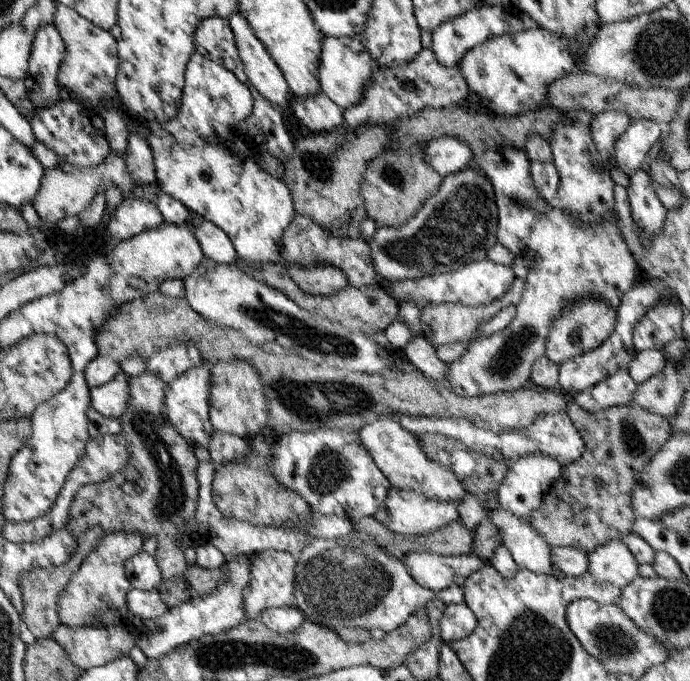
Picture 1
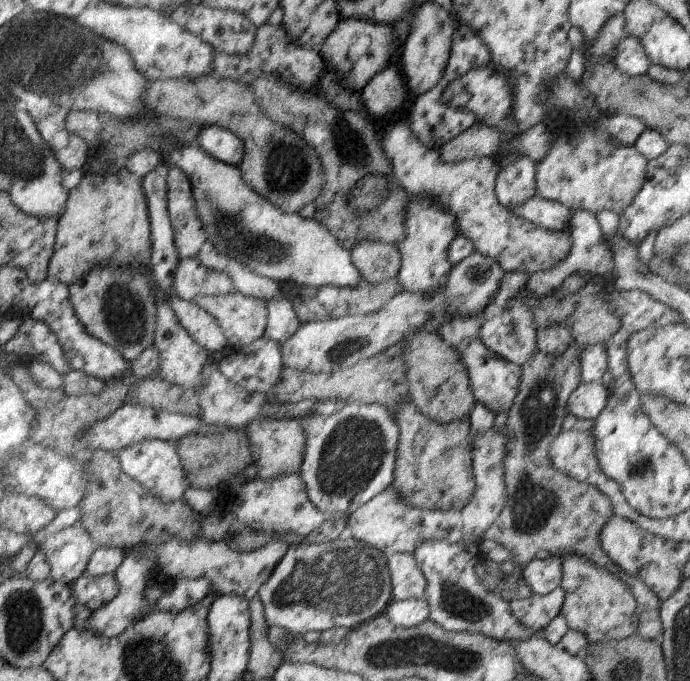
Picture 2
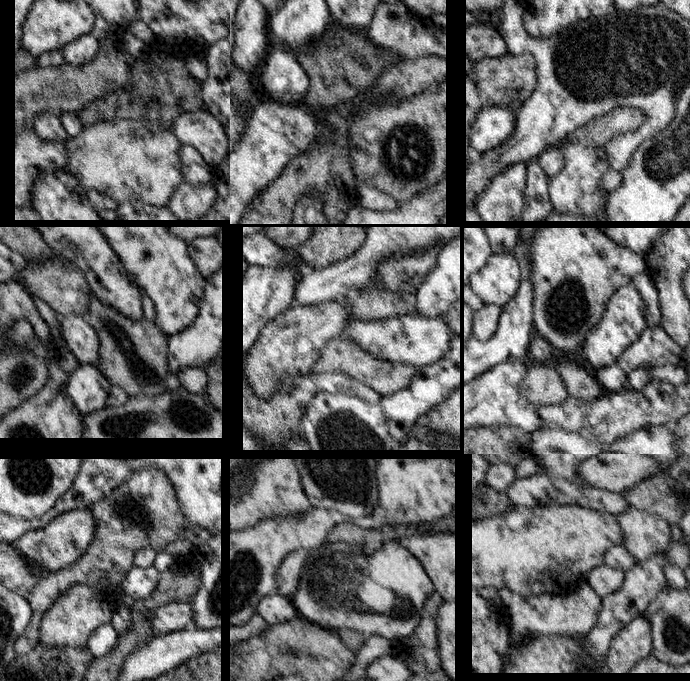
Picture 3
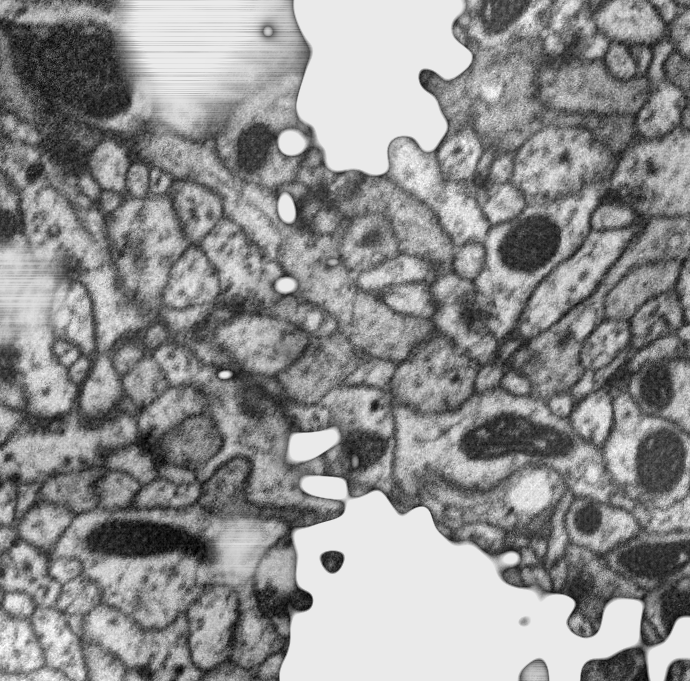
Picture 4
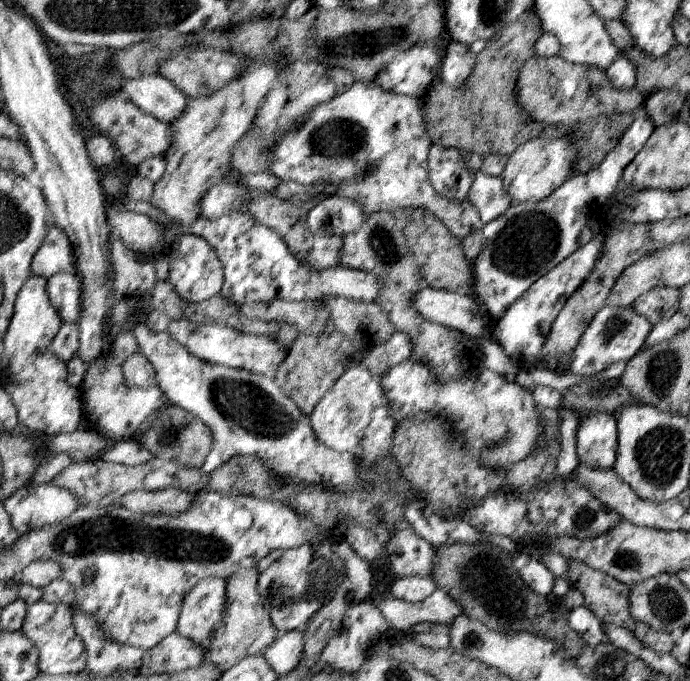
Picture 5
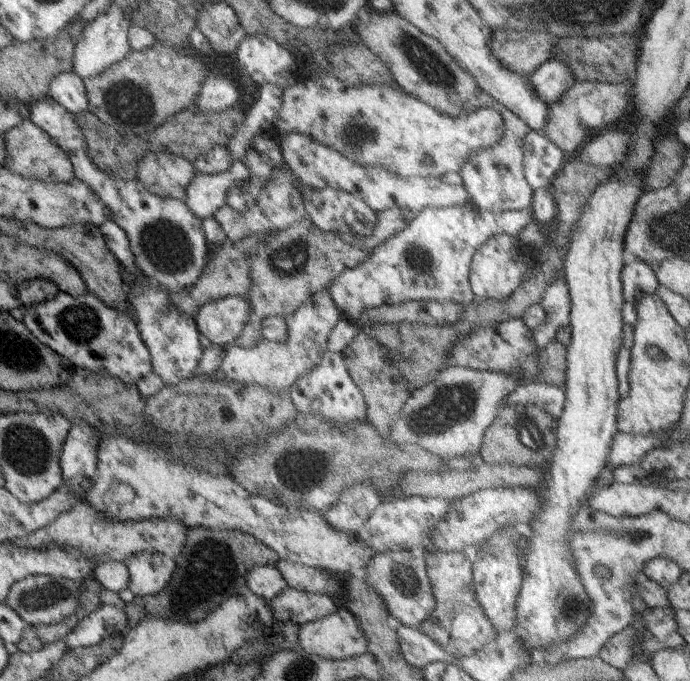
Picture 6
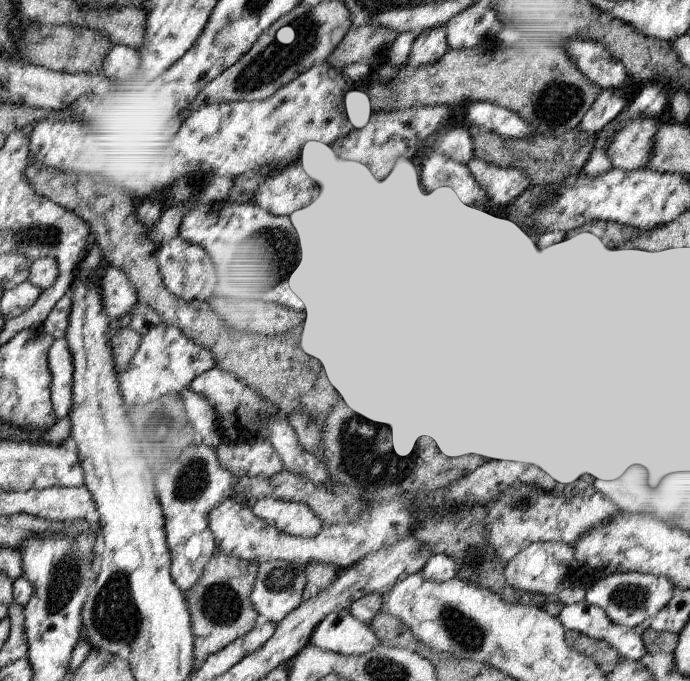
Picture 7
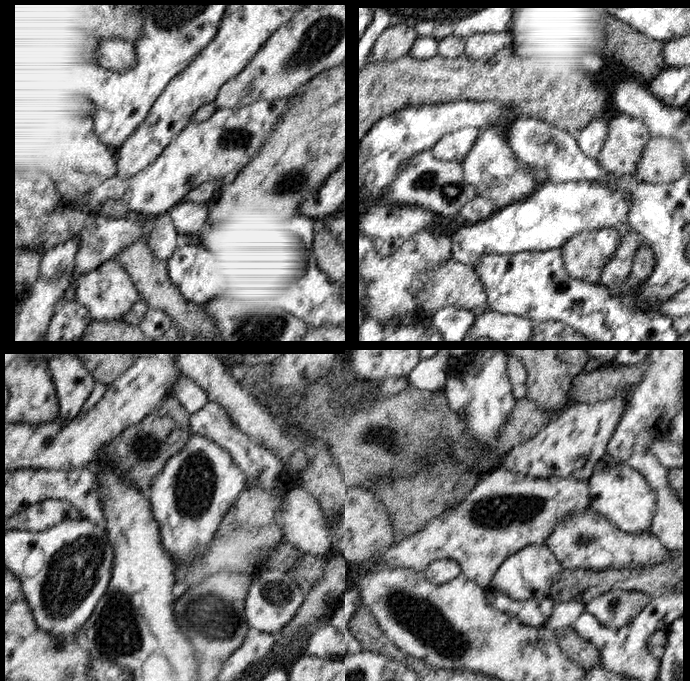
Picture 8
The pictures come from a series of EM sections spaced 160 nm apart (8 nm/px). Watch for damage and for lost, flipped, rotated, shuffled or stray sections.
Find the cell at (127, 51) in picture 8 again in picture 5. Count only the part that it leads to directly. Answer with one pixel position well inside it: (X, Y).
(155, 95)

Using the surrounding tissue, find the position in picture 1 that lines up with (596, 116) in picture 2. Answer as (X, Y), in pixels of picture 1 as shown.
(93, 116)

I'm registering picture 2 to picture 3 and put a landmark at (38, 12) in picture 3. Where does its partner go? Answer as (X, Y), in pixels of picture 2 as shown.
(665, 19)

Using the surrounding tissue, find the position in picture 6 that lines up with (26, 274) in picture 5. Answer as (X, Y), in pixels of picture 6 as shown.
(663, 274)

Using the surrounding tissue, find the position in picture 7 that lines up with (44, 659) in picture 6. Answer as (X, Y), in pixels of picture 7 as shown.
(645, 659)

